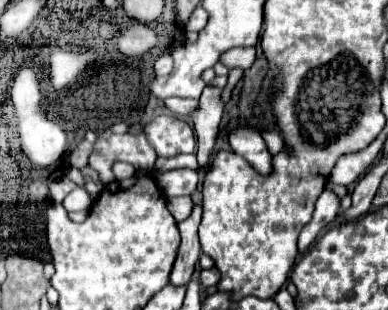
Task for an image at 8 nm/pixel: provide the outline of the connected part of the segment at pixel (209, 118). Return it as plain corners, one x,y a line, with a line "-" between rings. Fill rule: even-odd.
208,83
200,97
202,107
198,107
198,115
194,115
194,133
198,141
198,171
204,171
214,153
214,141
218,133
218,123
222,117
222,89

